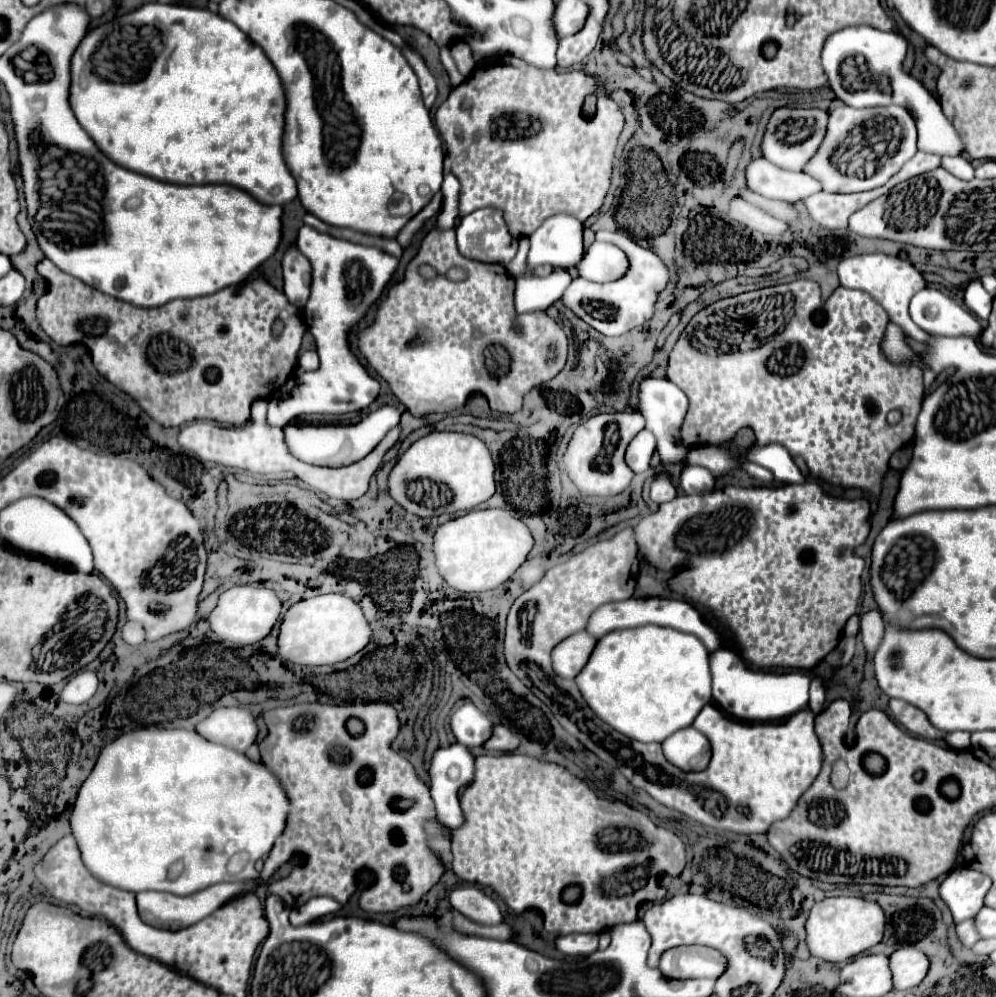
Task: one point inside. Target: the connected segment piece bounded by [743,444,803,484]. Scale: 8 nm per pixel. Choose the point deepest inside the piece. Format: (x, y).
(774, 457)

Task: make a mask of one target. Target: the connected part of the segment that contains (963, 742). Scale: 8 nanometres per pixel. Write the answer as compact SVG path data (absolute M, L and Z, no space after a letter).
M953 732L953 734L943 736L943 740L945 740L951 748L955 748L955 750L963 750L963 748L969 748L969 746L971 746L971 744L969 744L969 736L971 736L971 734L967 734L967 732Z

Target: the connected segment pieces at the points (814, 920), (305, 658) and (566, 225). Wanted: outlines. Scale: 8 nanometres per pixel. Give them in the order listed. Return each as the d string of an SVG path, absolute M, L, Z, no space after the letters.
M853 896L825 898L813 906L807 918L807 944L811 954L817 958L827 962L847 962L849 958L863 954L871 946L879 944L883 940L885 926L887 918L877 902Z
M325 594L301 600L289 608L279 632L279 656L295 664L323 666L331 664L331 658L339 658L339 654L347 654L349 658L355 656L369 640L371 626L361 606L343 594Z
M555 214L529 236L529 242L529 266L551 264L569 270L583 256L583 224L571 214Z

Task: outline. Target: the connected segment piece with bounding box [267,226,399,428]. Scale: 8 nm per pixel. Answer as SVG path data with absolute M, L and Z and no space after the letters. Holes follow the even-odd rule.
M309 226L301 228L301 242L297 248L303 256L311 260L313 266L313 282L311 282L311 306L305 306L305 318L309 332L315 338L317 354L321 360L319 370L305 372L297 380L297 394L291 400L269 400L267 422L269 426L283 428L287 422L299 414L343 414L353 410L367 408L379 394L379 382L365 370L359 358L349 348L349 330L359 324L359 320L367 314L367 310L381 298L385 286L389 284L393 272L397 270L397 258L369 246L359 246L347 240L333 238L329 234L321 234ZM355 262L363 262L367 276L371 276L369 288L361 298L349 298L347 288L355 286L355 276L359 274L359 266ZM349 266L349 268L347 268ZM349 276L349 286L347 278Z

